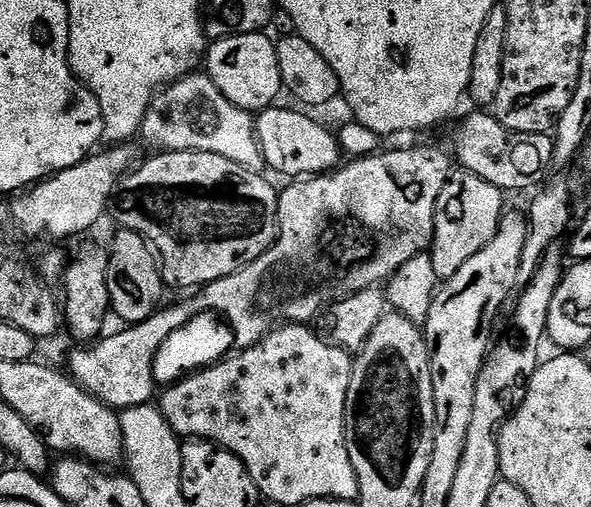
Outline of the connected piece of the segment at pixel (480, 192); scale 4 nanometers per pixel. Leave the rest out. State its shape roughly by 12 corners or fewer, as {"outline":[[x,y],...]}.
{"outline":[[461,170],[442,189],[430,254],[447,281],[498,233],[505,192]]}

